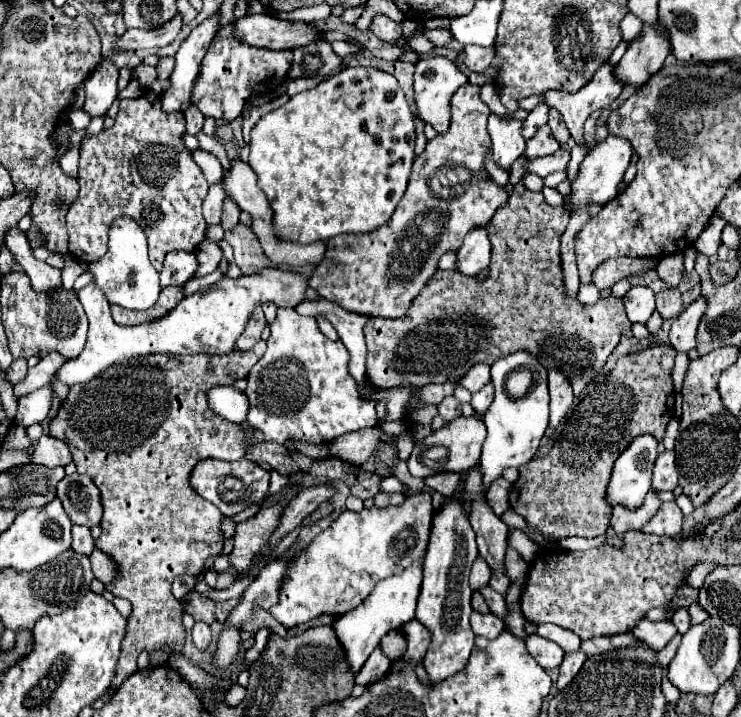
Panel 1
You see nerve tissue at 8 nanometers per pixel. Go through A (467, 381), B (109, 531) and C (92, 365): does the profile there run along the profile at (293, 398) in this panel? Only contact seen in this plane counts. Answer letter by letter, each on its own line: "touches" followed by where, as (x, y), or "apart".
A: apart
B: touches (258, 360)
C: touches (286, 307)

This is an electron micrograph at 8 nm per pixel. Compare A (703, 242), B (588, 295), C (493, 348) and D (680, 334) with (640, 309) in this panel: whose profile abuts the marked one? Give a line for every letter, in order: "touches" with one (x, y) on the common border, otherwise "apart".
A: apart
B: apart
C: touches (624, 309)
D: apart

